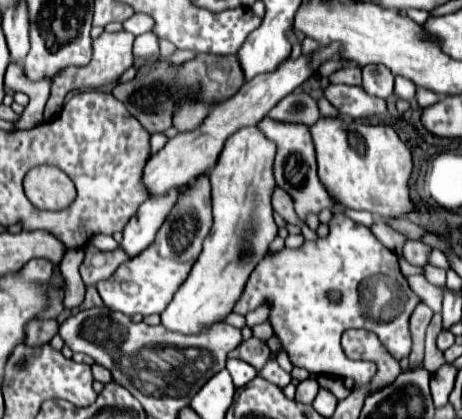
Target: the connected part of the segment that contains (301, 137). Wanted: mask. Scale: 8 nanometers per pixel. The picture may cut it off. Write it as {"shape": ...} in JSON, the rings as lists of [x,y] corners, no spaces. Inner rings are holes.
{"shape":[[[263,119],[259,121],[261,131],[277,143],[277,155],[275,155],[275,181],[277,185],[287,191],[293,199],[295,213],[297,217],[305,223],[309,213],[319,215],[323,209],[331,209],[337,201],[331,197],[331,193],[323,187],[319,175],[317,175],[317,165],[313,159],[313,141],[309,135],[307,125],[291,125],[291,123],[279,123],[273,119]]]}

